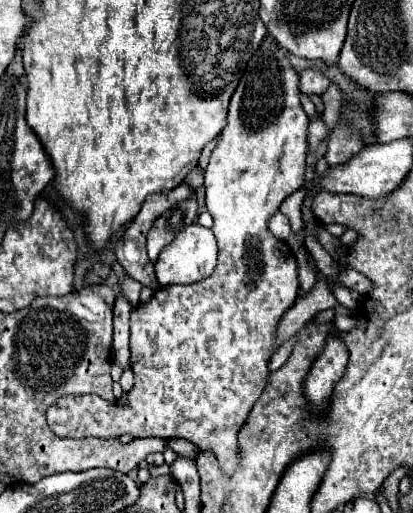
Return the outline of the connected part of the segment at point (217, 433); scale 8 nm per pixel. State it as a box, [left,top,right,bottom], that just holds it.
[46,35,308,473]

